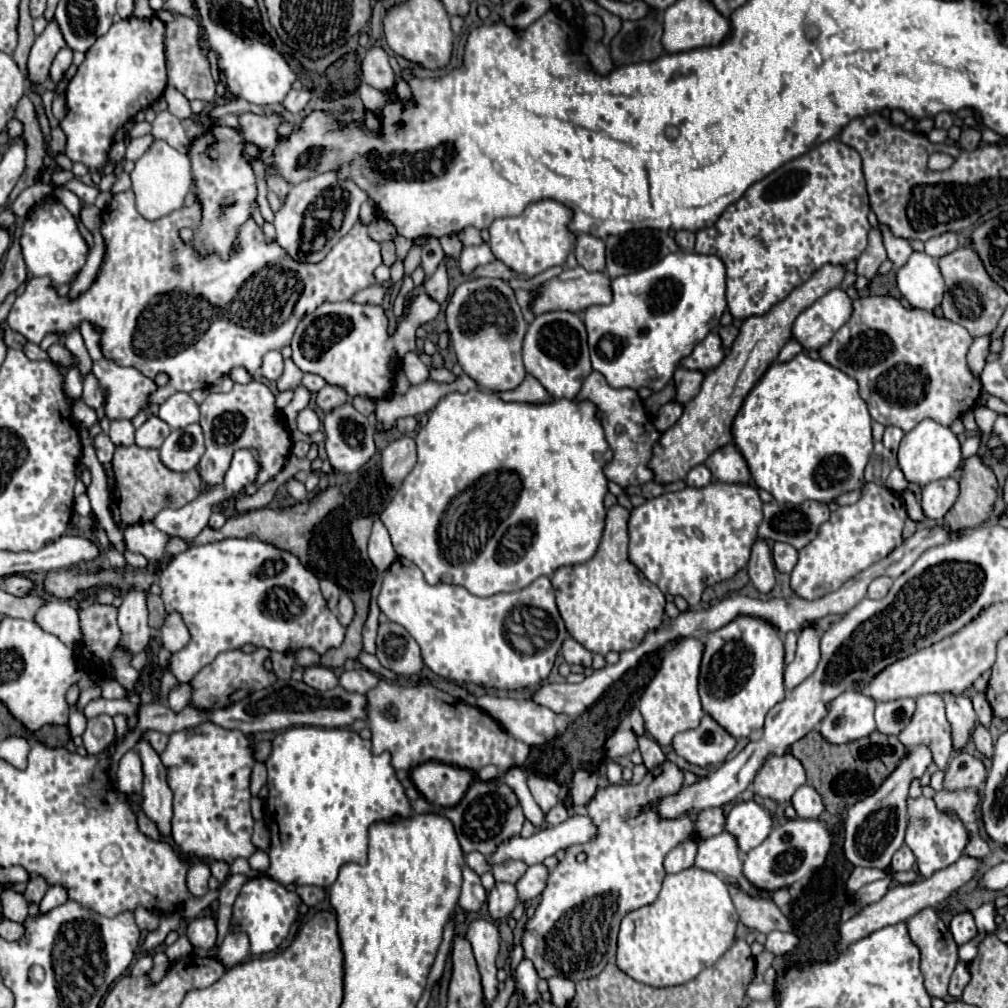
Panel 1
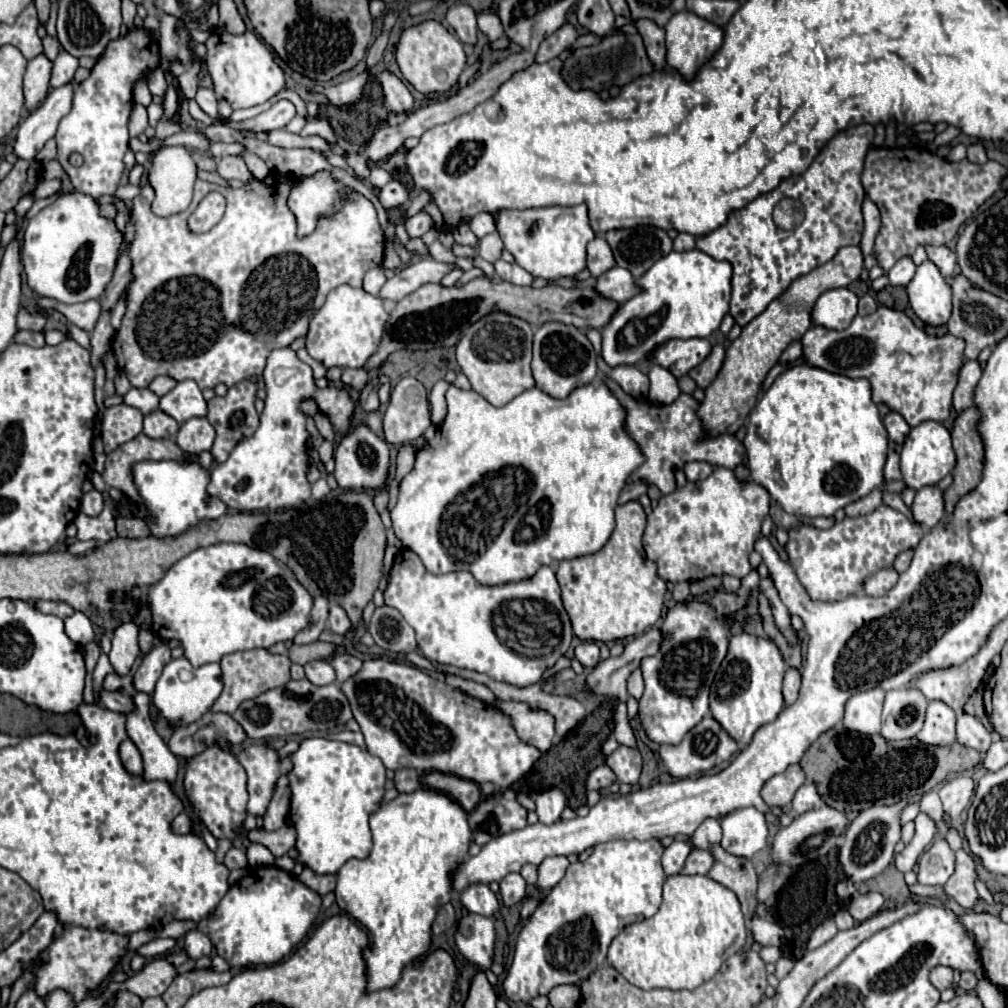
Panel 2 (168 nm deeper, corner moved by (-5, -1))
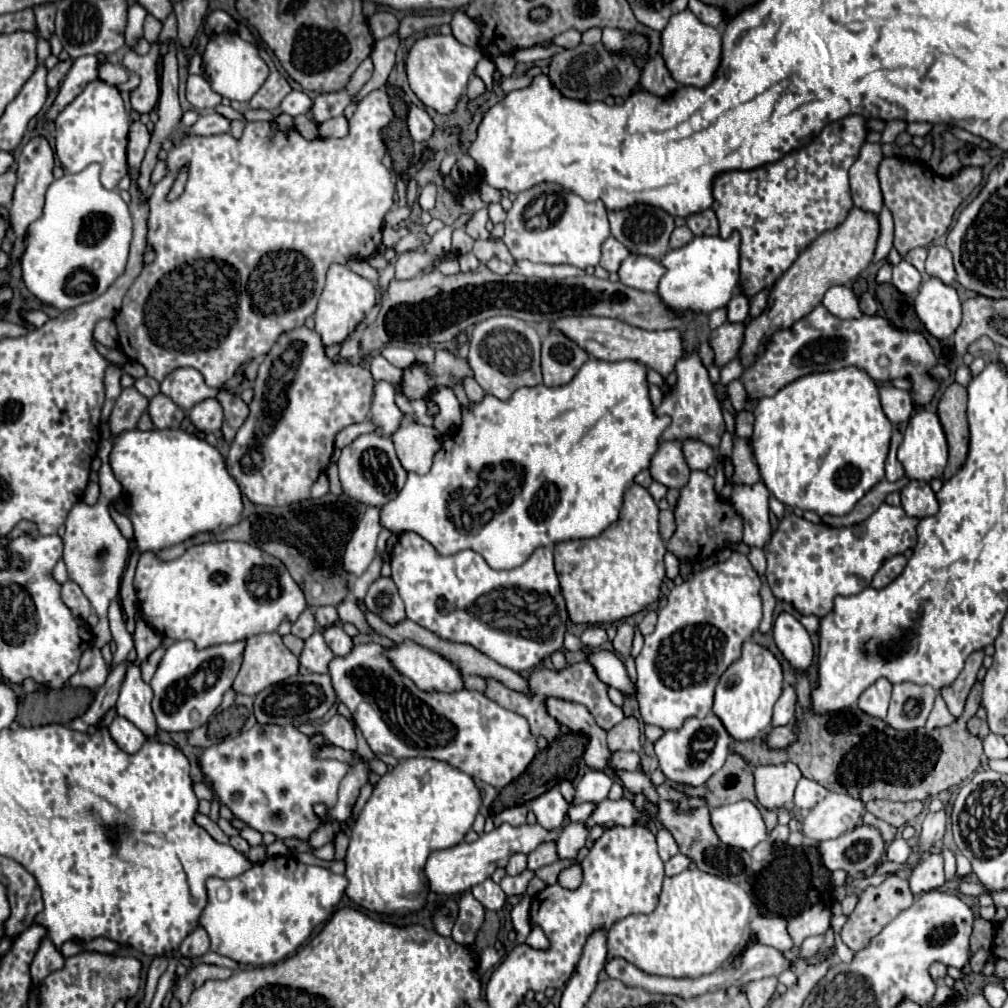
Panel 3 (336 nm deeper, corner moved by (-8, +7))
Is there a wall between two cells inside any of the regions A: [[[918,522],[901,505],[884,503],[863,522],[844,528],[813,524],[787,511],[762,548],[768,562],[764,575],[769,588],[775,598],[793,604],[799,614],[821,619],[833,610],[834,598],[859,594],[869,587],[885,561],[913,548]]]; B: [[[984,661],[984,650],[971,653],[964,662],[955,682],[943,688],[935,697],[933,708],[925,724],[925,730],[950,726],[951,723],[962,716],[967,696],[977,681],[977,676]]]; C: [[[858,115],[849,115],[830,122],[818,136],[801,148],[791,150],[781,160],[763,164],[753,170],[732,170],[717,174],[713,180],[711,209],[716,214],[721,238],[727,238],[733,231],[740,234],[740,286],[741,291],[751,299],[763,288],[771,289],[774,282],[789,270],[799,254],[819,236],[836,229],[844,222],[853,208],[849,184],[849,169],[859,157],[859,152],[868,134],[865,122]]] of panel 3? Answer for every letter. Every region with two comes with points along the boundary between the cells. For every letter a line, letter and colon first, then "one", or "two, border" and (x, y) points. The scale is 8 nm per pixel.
A: one
B: two, border (938, 694), (942, 697), (946, 708), (956, 718)
C: one

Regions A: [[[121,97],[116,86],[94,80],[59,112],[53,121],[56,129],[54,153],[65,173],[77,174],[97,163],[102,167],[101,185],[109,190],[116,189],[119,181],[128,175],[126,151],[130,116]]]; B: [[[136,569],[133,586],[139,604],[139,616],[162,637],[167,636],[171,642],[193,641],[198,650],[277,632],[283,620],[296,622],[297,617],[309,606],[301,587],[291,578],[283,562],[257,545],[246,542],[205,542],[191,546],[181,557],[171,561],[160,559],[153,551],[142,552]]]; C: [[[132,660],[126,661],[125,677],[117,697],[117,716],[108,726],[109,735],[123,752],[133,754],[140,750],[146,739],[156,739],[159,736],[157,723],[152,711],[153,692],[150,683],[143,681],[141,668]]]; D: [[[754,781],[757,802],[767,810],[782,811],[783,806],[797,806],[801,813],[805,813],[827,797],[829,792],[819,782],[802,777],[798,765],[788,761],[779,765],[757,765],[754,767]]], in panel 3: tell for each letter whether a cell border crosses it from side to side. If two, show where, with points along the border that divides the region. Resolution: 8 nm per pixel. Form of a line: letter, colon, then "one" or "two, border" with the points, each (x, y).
A: one
B: one
C: two, border (117, 715), (126, 717), (146, 738)
D: two, border (802, 777), (794, 787), (792, 805)

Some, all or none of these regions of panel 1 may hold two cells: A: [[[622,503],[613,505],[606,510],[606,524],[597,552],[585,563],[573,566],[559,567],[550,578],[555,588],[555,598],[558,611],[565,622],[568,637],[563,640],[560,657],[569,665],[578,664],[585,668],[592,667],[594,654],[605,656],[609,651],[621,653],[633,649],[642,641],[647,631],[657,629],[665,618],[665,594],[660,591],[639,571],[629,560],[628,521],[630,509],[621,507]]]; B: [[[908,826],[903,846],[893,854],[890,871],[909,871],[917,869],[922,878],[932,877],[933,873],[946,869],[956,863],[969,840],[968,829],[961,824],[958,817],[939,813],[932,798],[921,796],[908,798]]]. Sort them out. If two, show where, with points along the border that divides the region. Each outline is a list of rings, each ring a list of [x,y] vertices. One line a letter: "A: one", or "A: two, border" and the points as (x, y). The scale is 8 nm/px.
A: two, border (568, 636), (574, 638), (594, 653)
B: two, border (904, 844), (914, 854), (915, 868)

